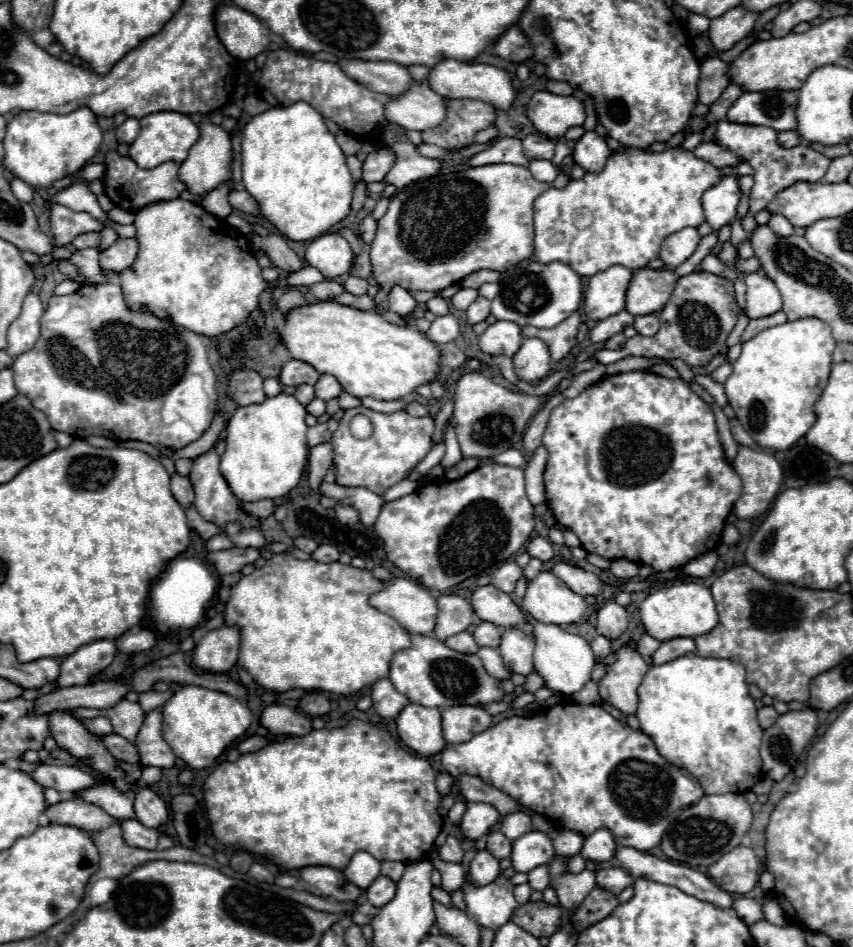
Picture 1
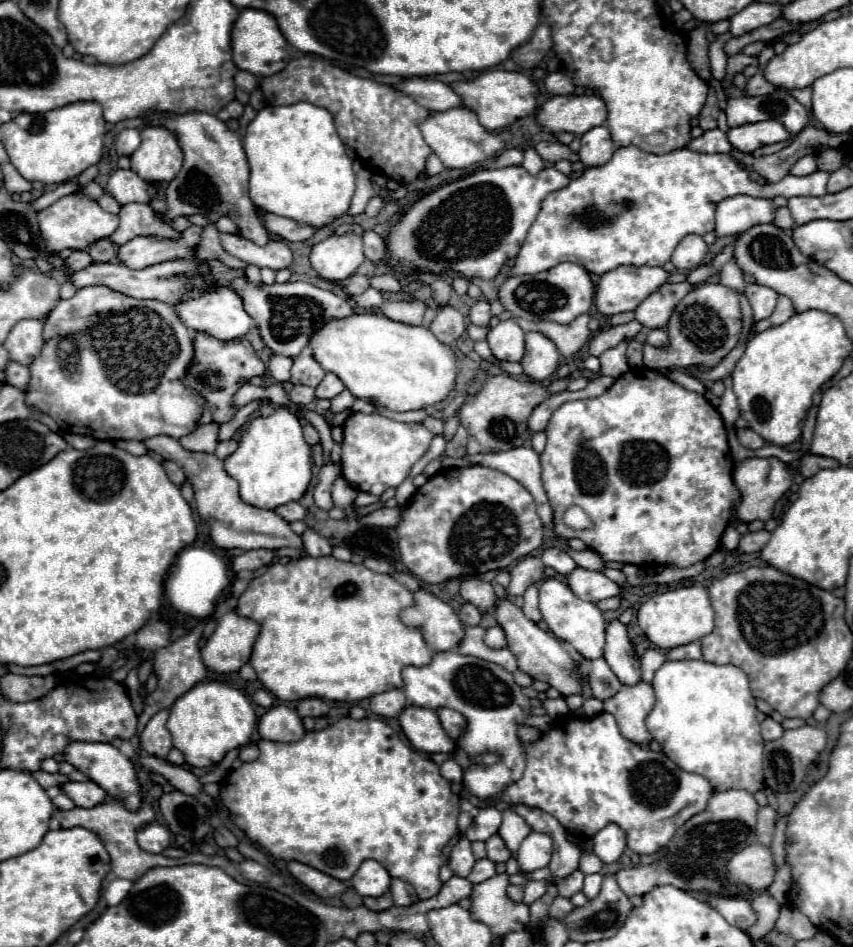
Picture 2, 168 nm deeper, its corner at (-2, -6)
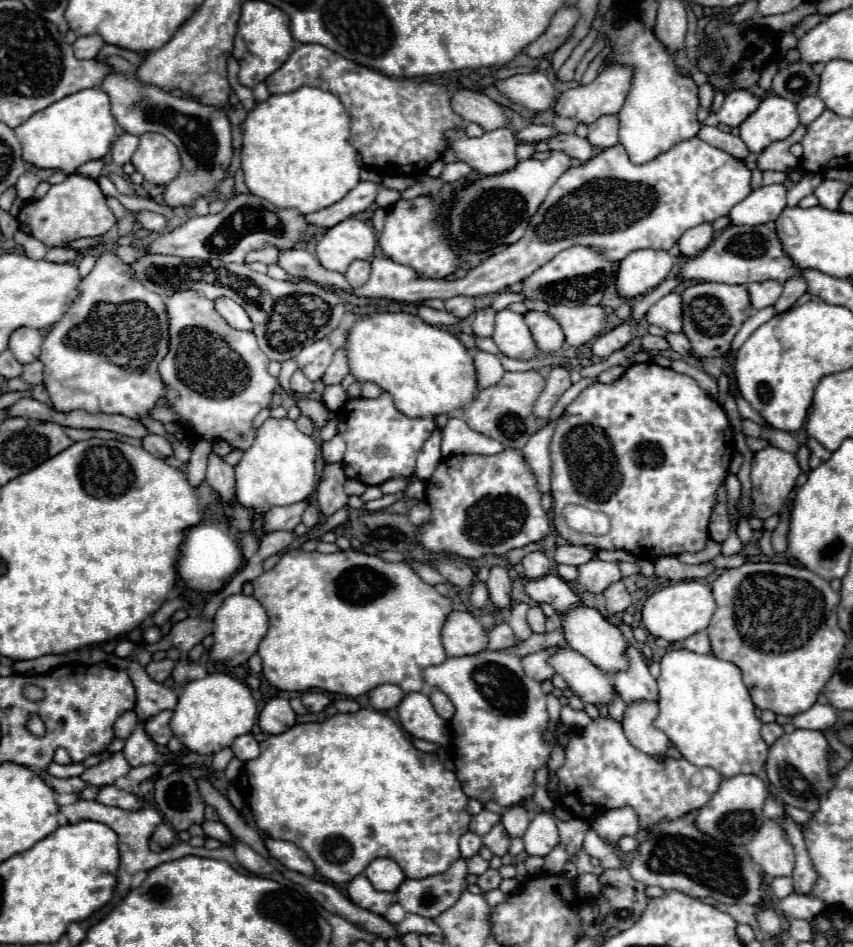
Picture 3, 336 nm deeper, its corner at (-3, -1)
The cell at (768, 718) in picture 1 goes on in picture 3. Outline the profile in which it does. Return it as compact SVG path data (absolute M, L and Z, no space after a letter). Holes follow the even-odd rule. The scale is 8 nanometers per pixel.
M765 723L761 729L761 737L765 739L767 745L771 745L781 735L783 735L783 727L779 723Z

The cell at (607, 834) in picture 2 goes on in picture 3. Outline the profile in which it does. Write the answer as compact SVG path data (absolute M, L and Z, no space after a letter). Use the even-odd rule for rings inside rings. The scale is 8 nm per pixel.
M621 807L601 813L591 821L591 829L607 843L617 843L625 835L635 835L639 831L639 821L633 809Z

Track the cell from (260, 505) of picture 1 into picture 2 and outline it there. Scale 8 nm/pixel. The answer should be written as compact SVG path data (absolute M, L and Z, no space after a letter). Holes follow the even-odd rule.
M290 502L290 504L284 504L280 508L276 508L276 512L286 518L288 522L294 522L294 520L304 520L306 518L306 508L302 508L298 502Z

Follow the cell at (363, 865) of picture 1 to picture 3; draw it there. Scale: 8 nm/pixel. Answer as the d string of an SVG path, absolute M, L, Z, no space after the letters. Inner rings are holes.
M373 859L365 869L365 877L377 891L397 891L397 885L405 881L401 867L393 859Z

